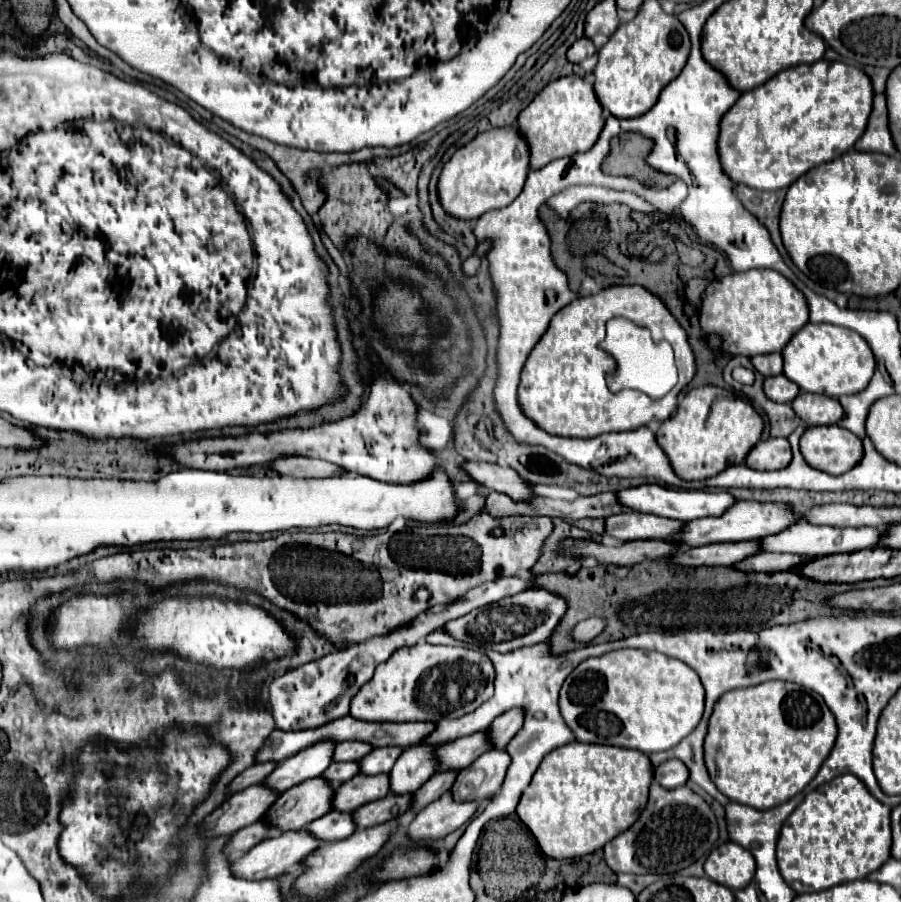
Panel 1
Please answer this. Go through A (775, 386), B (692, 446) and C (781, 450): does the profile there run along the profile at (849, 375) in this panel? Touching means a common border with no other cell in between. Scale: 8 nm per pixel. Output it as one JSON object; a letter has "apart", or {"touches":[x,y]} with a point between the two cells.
{"A":{"touches":[792,381]},"B":"apart","C":"apart"}

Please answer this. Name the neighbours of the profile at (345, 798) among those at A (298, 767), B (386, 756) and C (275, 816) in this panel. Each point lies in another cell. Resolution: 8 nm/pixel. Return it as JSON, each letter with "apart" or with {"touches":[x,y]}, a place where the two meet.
{"A":"apart","B":{"touches":[374,774]},"C":{"touches":[332,798]}}

